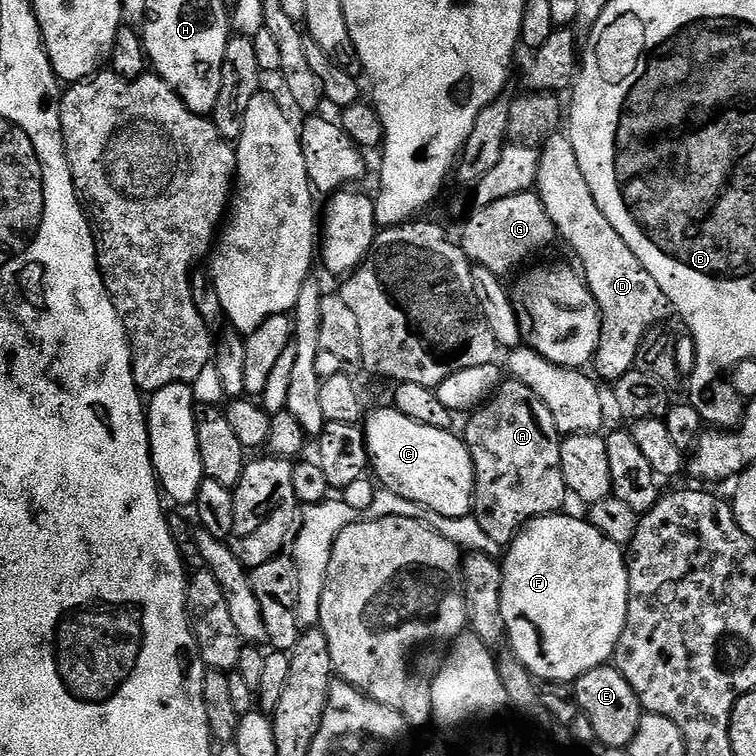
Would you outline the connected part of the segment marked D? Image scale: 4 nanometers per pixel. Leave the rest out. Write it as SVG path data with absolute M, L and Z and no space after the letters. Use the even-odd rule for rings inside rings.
M566 134L552 135L540 148L534 191L542 198L546 214L550 214L557 237L565 240L572 247L573 254L584 263L584 283L592 291L600 311L600 341L594 357L595 375L601 381L621 380L635 369L638 346L645 334L663 325L663 320L670 316L666 294L662 294L662 286L654 282L650 270L646 270L642 262L634 258L634 250L622 242L618 230L610 226L606 214L598 210L598 202L594 202L594 194L590 194L590 185L582 174L582 166L578 166L578 154L574 154L572 140Z

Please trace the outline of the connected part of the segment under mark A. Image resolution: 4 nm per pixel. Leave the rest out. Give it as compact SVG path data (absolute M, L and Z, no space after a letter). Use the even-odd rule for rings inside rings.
M505 379L492 393L490 399L481 404L467 417L468 425L462 431L462 439L470 450L476 475L476 493L472 499L472 511L478 526L486 530L487 536L494 538L501 546L507 546L516 538L517 532L530 520L539 516L559 513L564 499L570 493L562 474L562 434L554 422L554 414L530 386L521 380Z

